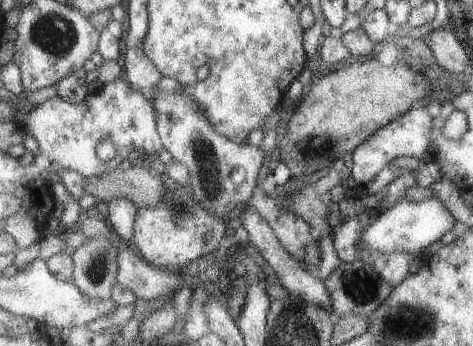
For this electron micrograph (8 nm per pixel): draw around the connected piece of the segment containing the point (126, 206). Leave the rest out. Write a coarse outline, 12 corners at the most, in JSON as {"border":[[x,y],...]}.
{"border":[[111,196],[108,219],[129,243],[140,207],[127,196]]}

